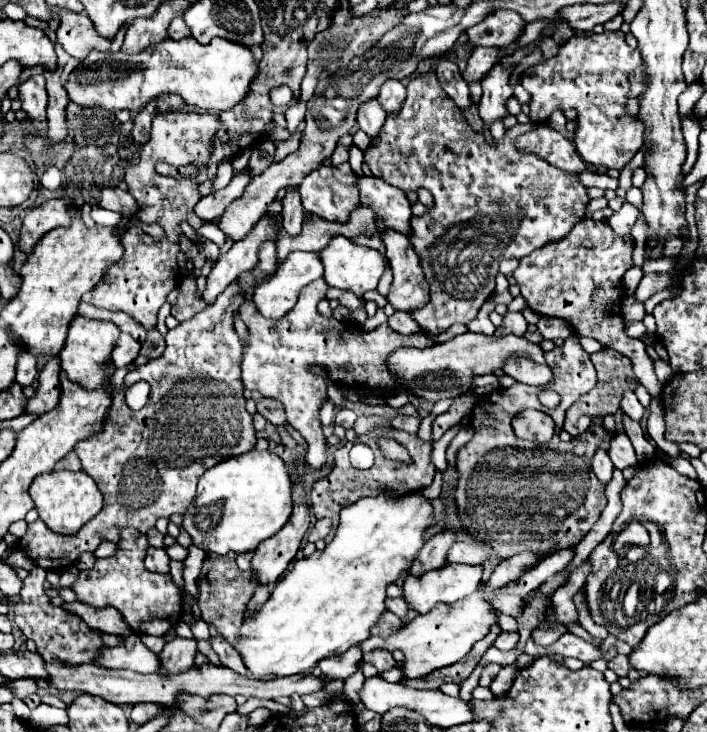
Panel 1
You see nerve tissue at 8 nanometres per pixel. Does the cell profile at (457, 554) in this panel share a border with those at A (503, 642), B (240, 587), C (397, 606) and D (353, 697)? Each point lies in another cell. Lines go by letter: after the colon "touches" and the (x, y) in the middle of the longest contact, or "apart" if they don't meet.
A: apart
B: apart
C: apart
D: apart

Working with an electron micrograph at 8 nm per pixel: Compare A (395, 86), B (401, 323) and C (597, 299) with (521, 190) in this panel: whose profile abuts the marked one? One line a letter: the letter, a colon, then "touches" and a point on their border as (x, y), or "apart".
A: touches (400, 105)
B: touches (415, 320)
C: touches (556, 241)

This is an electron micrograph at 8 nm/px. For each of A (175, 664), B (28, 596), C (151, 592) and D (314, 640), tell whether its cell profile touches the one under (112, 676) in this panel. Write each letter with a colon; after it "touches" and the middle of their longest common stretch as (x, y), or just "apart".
A: touches (177, 673)
B: touches (68, 665)
C: apart
D: touches (291, 674)

